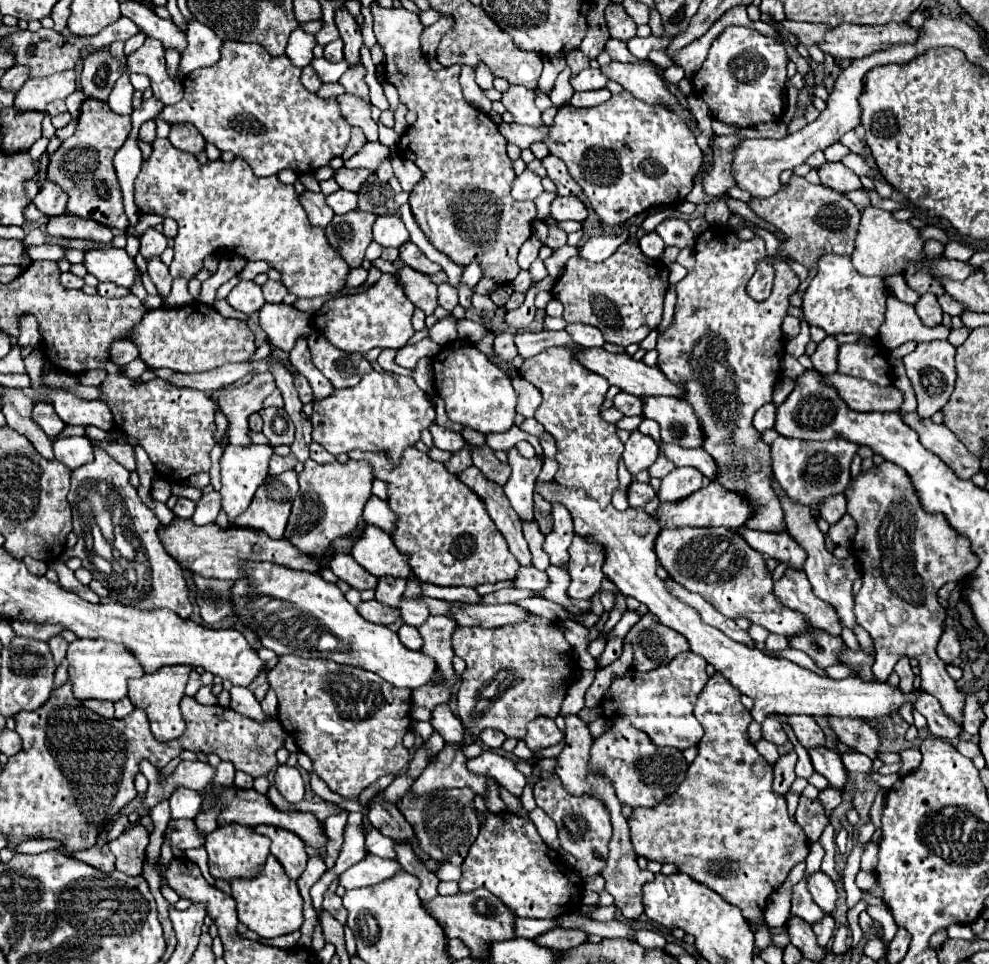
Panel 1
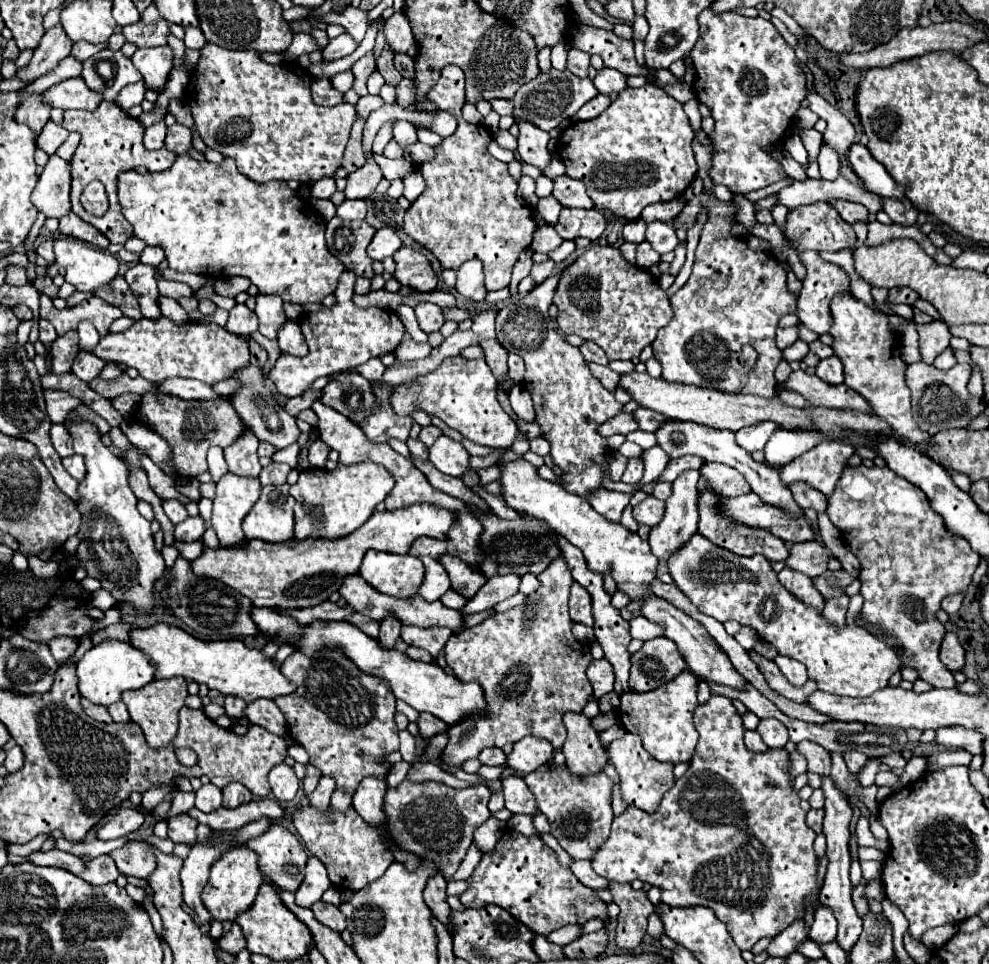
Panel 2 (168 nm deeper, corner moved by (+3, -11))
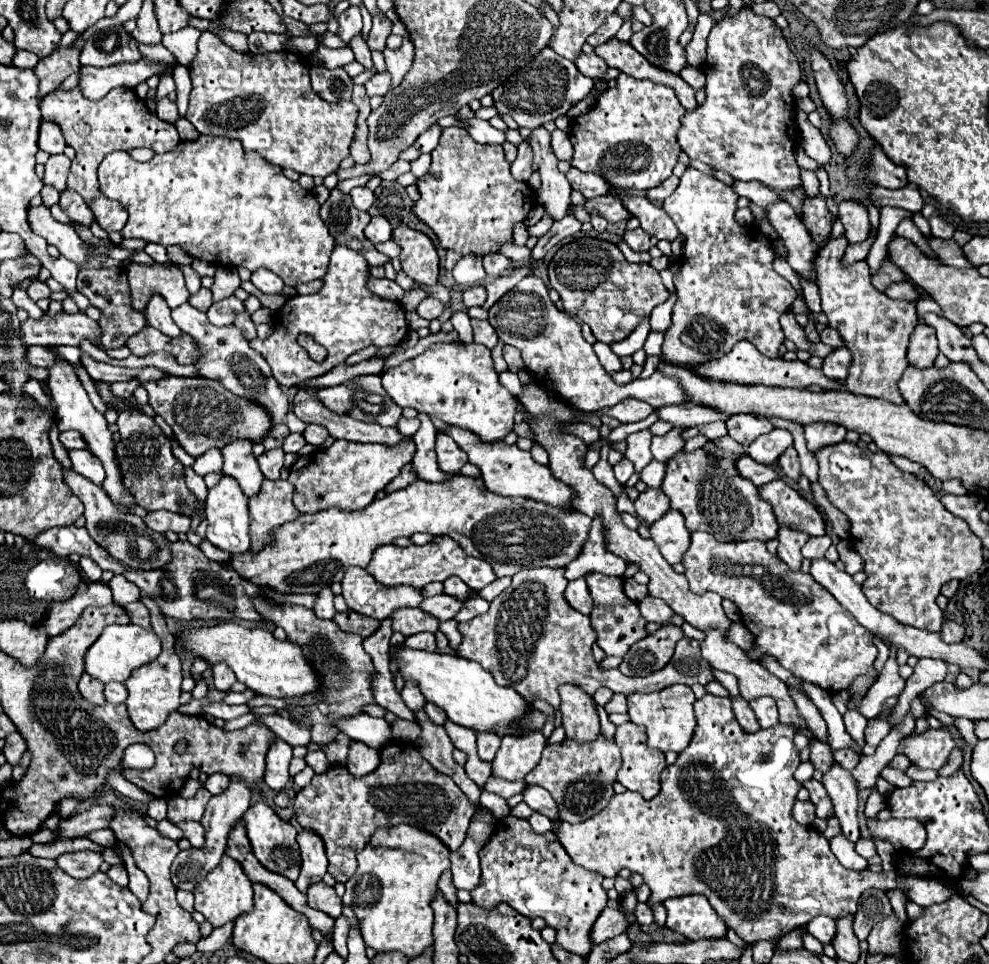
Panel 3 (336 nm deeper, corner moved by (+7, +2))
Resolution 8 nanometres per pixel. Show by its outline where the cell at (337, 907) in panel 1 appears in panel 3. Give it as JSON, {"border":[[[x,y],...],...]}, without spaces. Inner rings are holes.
{"border":[[[317,882],[311,884],[307,890],[307,898],[309,898],[309,906],[315,910],[321,910],[325,914],[329,914],[331,918],[339,918],[341,916],[341,908],[343,902],[341,898],[335,894],[335,890],[331,886],[327,886],[325,882]]]}

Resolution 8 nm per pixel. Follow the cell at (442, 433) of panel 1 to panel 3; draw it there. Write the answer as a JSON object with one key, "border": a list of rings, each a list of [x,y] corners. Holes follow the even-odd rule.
{"border":[[[437,434],[435,452],[437,452],[439,470],[445,474],[457,474],[461,470],[461,466],[467,462],[465,452],[447,434]]]}

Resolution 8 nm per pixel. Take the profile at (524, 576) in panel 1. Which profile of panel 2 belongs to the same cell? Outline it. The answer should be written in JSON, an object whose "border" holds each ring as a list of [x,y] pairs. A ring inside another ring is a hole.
{"border":[[[513,573],[491,577],[477,591],[477,595],[461,609],[461,613],[479,613],[479,611],[491,609],[493,605],[497,605],[497,603],[509,599],[511,595],[519,593],[519,583],[521,583],[521,577],[517,577]]]}

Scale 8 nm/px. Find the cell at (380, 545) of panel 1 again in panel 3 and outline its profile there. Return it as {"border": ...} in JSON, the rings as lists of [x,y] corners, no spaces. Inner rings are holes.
{"border":[[[439,536],[433,538],[429,544],[423,546],[379,546],[373,552],[371,562],[367,568],[377,582],[385,586],[413,586],[413,588],[423,588],[429,582],[445,582],[449,576],[459,576],[471,590],[481,590],[487,584],[491,584],[497,576],[493,576],[493,568],[485,560],[477,560],[473,556],[467,556],[457,542],[449,536]]]}

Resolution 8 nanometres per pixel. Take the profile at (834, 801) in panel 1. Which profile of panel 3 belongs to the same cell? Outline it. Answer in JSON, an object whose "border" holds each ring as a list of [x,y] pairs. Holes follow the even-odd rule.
{"border":[[[797,800],[795,806],[793,806],[793,818],[795,818],[797,822],[805,824],[805,826],[813,824],[813,820],[815,820],[815,808],[813,808],[813,802],[809,802],[809,800],[807,800],[807,802]]]}

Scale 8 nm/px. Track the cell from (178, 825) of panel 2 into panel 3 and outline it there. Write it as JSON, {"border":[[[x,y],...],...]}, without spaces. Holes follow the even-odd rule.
{"border":[[[181,822],[179,828],[185,832],[185,838],[191,842],[193,848],[201,848],[205,844],[205,830],[199,822]]]}

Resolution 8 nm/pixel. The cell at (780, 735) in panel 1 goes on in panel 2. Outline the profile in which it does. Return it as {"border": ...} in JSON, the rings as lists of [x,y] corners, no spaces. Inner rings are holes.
{"border":[[[761,719],[759,727],[757,727],[757,733],[761,735],[763,743],[771,749],[783,749],[785,743],[789,741],[785,725],[777,719]]]}

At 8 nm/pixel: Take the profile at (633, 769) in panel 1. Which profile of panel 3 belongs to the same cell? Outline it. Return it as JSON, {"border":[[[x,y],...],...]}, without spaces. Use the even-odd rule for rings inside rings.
{"border":[[[627,722],[617,726],[615,742],[623,754],[623,766],[617,780],[633,792],[639,792],[645,800],[659,794],[659,774],[667,768],[665,754],[647,746],[645,728]]]}

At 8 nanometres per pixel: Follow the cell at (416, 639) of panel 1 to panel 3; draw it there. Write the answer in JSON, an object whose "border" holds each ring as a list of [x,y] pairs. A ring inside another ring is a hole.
{"border":[[[419,632],[413,634],[405,640],[407,648],[417,648],[417,650],[425,650],[425,652],[435,652],[437,644],[435,644],[435,636],[431,632]]]}

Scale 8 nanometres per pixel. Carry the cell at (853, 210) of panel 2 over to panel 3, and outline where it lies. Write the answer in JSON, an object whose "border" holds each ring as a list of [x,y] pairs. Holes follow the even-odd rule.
{"border":[[[841,202],[839,220],[845,226],[845,238],[849,240],[849,244],[867,240],[871,226],[869,226],[869,216],[865,206],[861,206],[859,202]]]}

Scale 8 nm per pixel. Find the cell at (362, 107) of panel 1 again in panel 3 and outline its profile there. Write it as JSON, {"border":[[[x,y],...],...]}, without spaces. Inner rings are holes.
{"border":[[[385,70],[381,74],[375,74],[367,84],[367,94],[369,96],[385,96],[391,90],[391,74]]]}

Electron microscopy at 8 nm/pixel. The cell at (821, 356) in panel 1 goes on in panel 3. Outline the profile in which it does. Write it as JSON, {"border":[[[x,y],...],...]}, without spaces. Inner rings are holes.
{"border":[[[837,348],[833,354],[829,354],[825,360],[823,360],[823,374],[831,380],[845,380],[847,378],[847,370],[849,370],[849,364],[851,364],[851,356],[849,356],[849,350],[847,348]]]}

